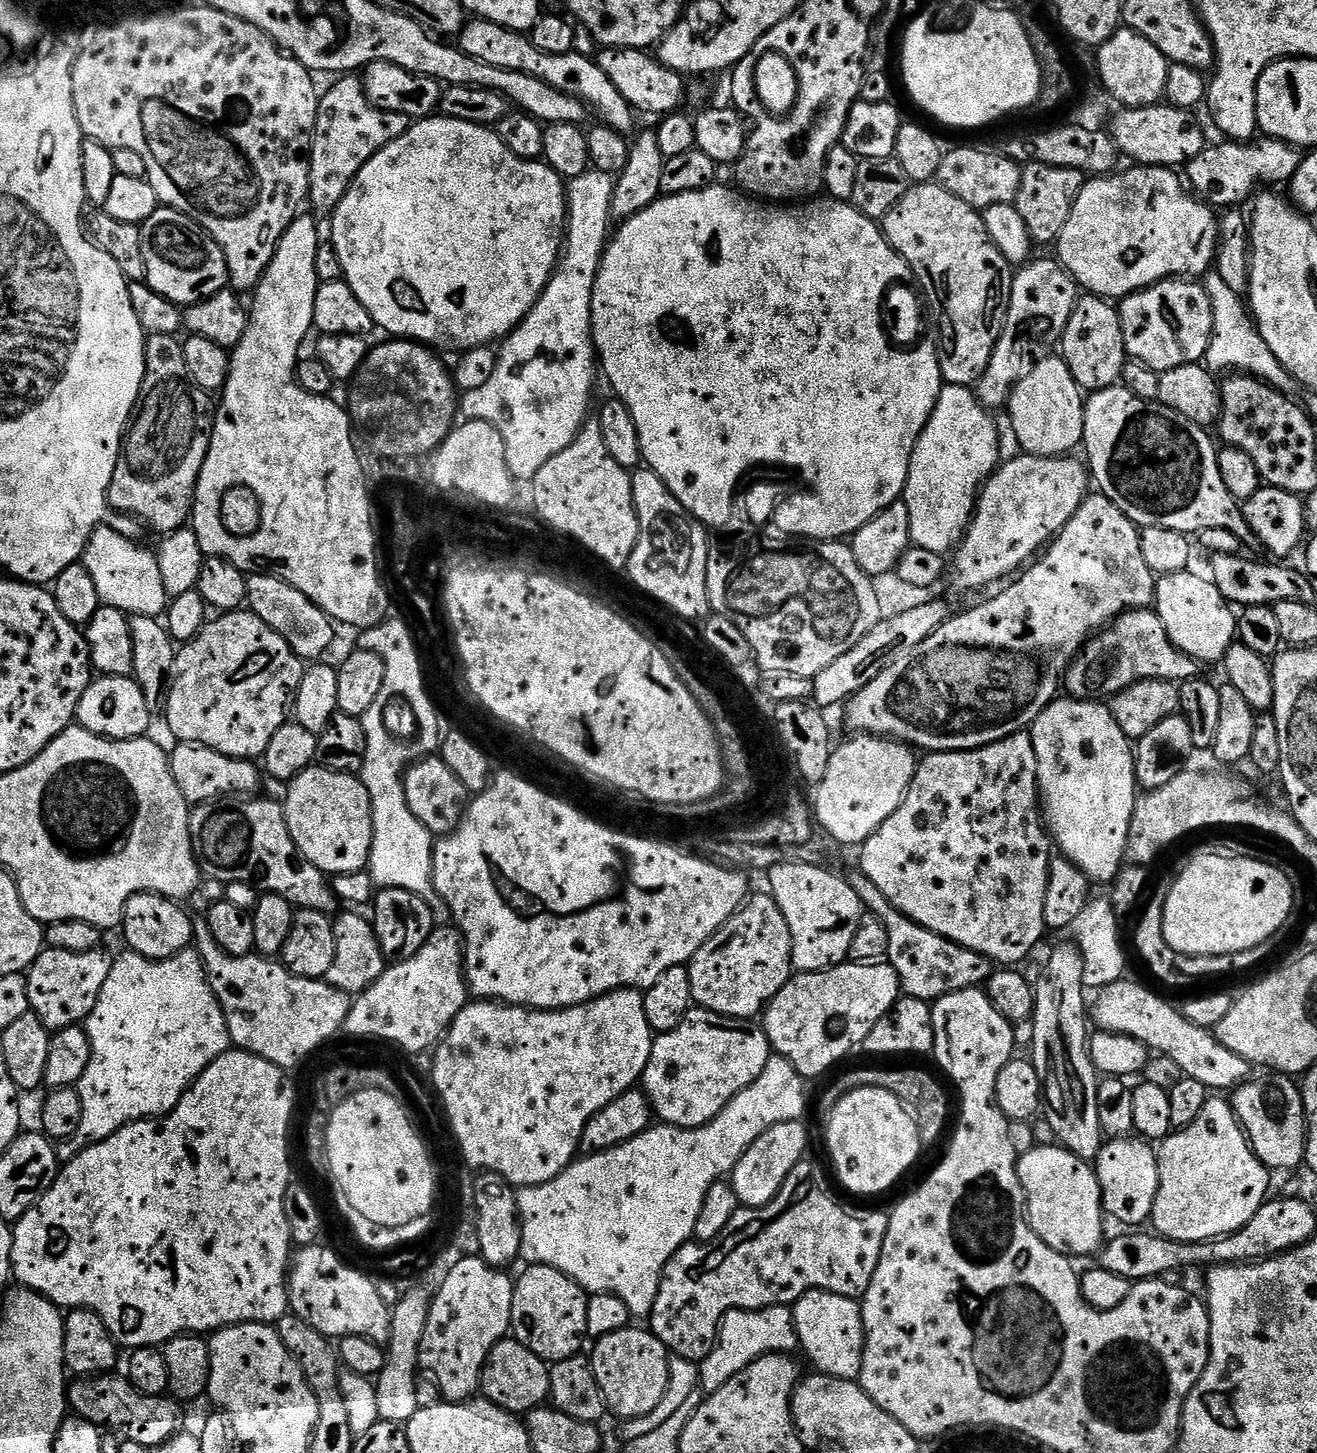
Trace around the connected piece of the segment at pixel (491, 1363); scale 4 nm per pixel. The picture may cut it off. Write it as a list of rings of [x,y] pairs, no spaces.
[[[515,1338],[500,1340],[494,1350],[490,1350],[480,1375],[480,1392],[487,1403],[498,1405],[502,1412],[527,1414],[549,1399],[549,1390],[549,1365],[542,1358],[538,1358],[534,1350],[526,1350],[526,1346],[522,1346],[522,1342]]]

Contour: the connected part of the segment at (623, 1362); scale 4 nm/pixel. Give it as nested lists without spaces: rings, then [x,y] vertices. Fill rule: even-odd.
[[[635,1326],[618,1330],[614,1334],[606,1334],[591,1345],[590,1363],[594,1370],[594,1378],[598,1378],[598,1386],[604,1395],[604,1402],[609,1413],[620,1416],[621,1421],[633,1420],[639,1416],[648,1416],[658,1402],[662,1402],[662,1394],[666,1394],[668,1385],[668,1361],[670,1353],[660,1339],[651,1330],[644,1332]]]

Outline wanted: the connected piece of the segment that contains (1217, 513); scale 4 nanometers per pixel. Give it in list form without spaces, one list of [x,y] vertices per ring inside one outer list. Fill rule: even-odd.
[[[1113,386],[1103,388],[1101,392],[1091,393],[1087,397],[1084,405],[1084,443],[1082,445],[1082,452],[1085,452],[1083,455],[1086,457],[1086,467],[1091,479],[1094,481],[1095,487],[1097,484],[1100,487],[1097,489],[1099,489],[1102,495],[1110,498],[1110,502],[1114,502],[1114,506],[1118,506],[1118,510],[1122,510],[1122,514],[1126,514],[1126,518],[1130,518],[1137,528],[1141,530],[1146,528],[1178,530],[1185,534],[1198,534],[1202,530],[1230,530],[1230,534],[1238,534],[1241,545],[1248,547],[1249,544],[1250,547],[1259,549],[1261,542],[1250,530],[1250,526],[1244,517],[1243,507],[1234,498],[1234,494],[1230,494],[1230,490],[1226,490],[1226,482],[1222,482],[1222,470],[1220,469],[1217,445],[1212,445],[1211,438],[1204,432],[1207,431],[1201,425],[1182,418],[1182,414],[1170,410],[1164,404],[1138,398],[1134,394],[1130,394],[1130,390],[1123,386]]]

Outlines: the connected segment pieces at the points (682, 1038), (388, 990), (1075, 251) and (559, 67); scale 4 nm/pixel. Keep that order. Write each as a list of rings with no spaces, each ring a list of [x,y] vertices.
[[[689,1011],[674,1030],[659,1033],[652,1042],[652,1057],[642,1077],[642,1090],[652,1104],[657,1121],[673,1128],[702,1128],[709,1124],[739,1092],[746,1090],[762,1070],[766,1070],[768,1057],[773,1050],[763,1027],[759,1023],[734,1020],[716,1012]]]
[[[436,926],[433,927],[426,946],[422,946],[414,958],[406,958],[385,967],[383,974],[352,1000],[352,1008],[348,1012],[343,1031],[352,1036],[373,1036],[376,1040],[389,1040],[390,1043],[405,1048],[405,1053],[408,1054],[426,1051],[440,1043],[454,1018],[469,1000],[468,981],[464,974],[464,945],[460,934],[455,927]]]
[[[1143,166],[1129,169],[1129,172],[1120,170],[1085,183],[1054,245],[1059,263],[1081,289],[1093,296],[1123,298],[1169,278],[1200,278],[1213,267],[1216,259],[1216,239],[1220,236],[1217,213],[1189,191],[1173,169]]]
[[[471,19],[458,36],[458,46],[469,56],[478,58],[487,65],[498,66],[500,69],[518,70],[520,73],[530,74],[540,81],[546,82],[554,89],[562,90],[571,97],[578,97],[591,108],[601,125],[612,128],[616,132],[631,133],[635,126],[637,113],[626,102],[614,87],[614,82],[597,66],[593,57],[586,57],[578,50],[566,54],[543,54],[523,33],[510,31],[509,28],[498,26],[489,20]]]

